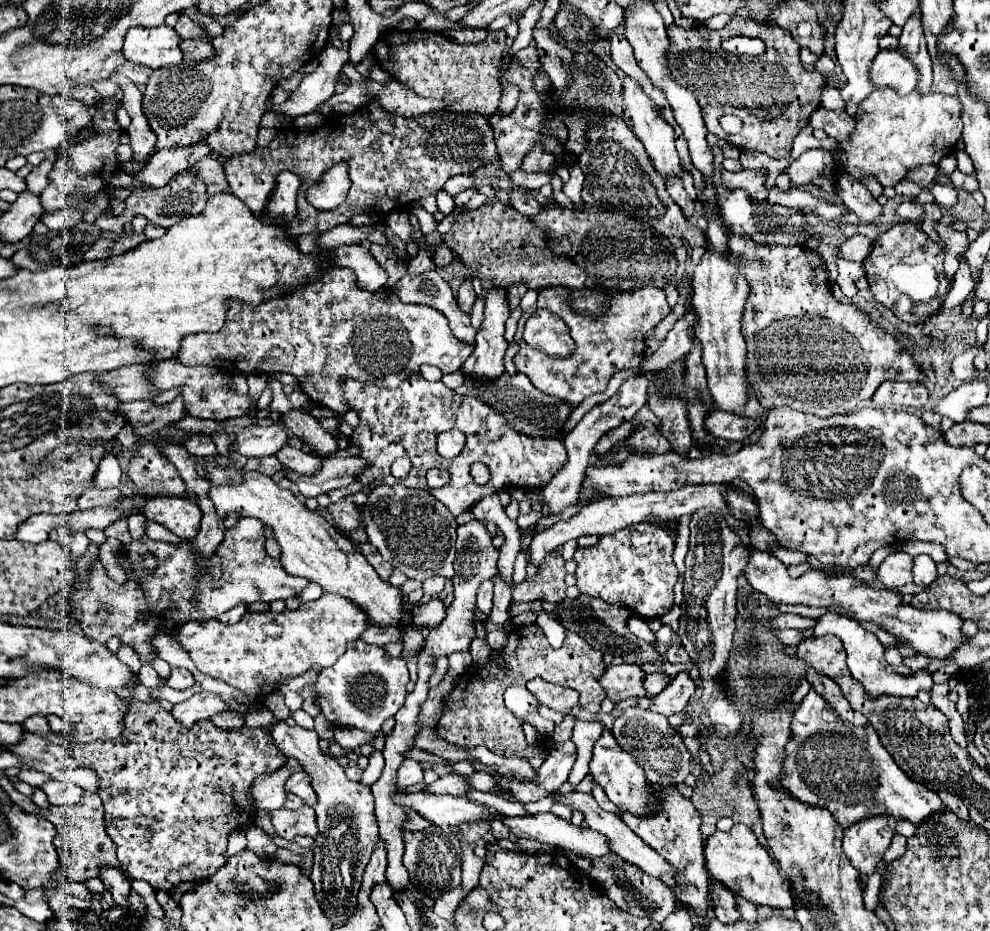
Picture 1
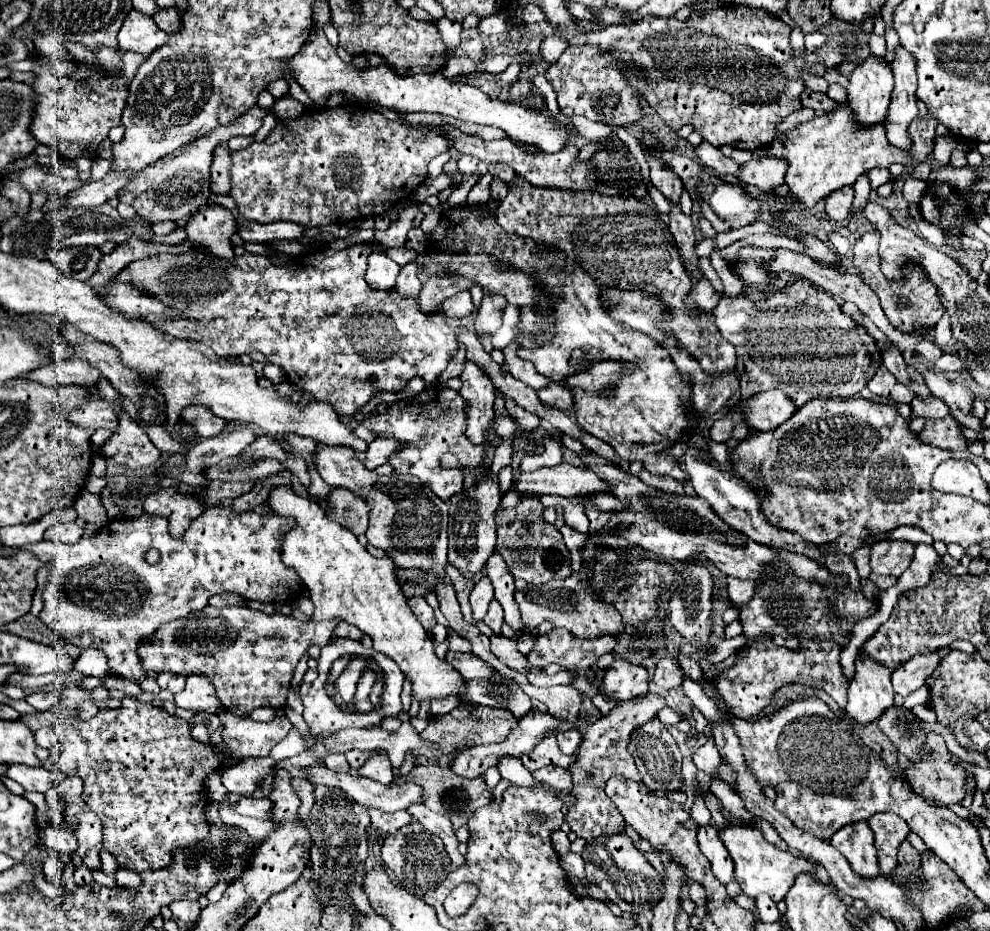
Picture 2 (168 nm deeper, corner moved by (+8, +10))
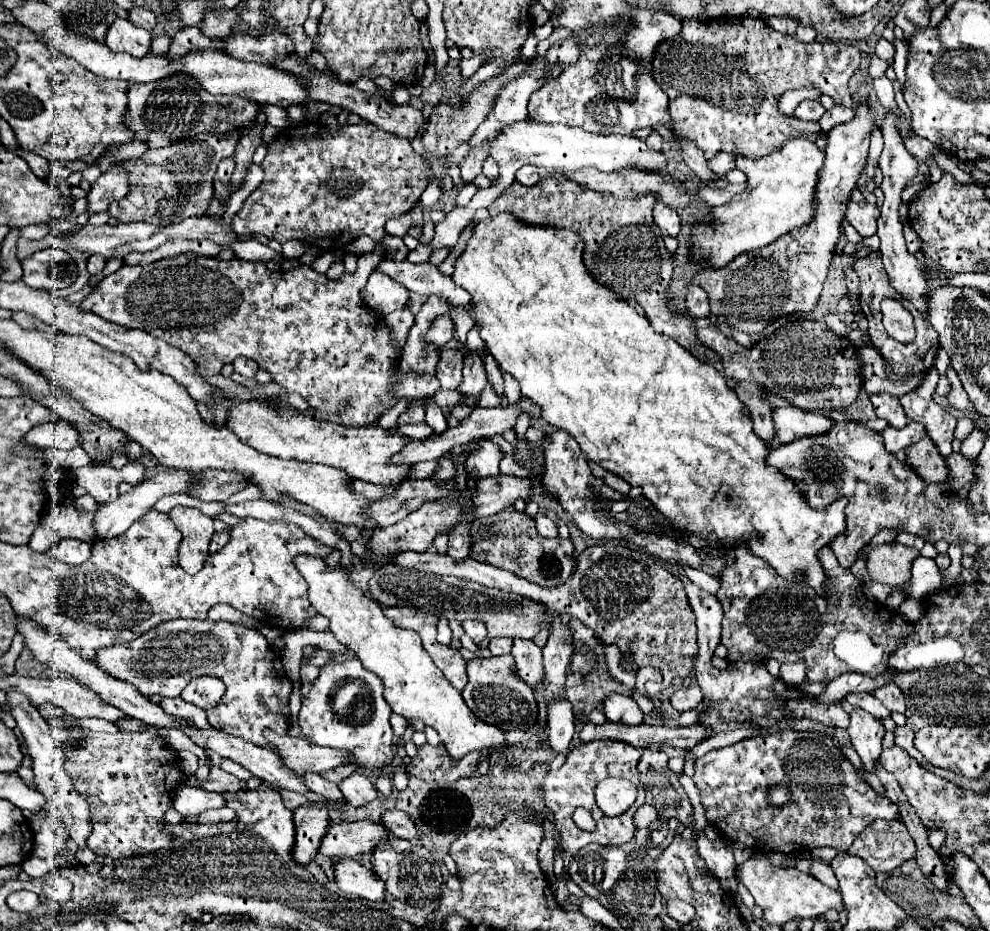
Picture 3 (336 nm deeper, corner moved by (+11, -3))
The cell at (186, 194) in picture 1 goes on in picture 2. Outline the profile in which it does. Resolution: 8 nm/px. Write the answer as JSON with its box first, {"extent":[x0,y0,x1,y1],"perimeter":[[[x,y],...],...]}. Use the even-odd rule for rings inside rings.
{"extent":[118,106,274,222],"perimeter":[[[252,106],[246,114],[242,114],[238,120],[234,120],[230,126],[220,126],[212,130],[210,134],[174,150],[174,154],[168,154],[166,158],[158,160],[156,164],[146,166],[146,170],[138,172],[130,184],[120,190],[118,200],[130,204],[138,216],[146,218],[148,222],[162,222],[162,220],[186,220],[190,214],[194,214],[208,198],[210,198],[210,162],[212,162],[212,150],[216,144],[226,142],[232,136],[252,136],[260,126],[264,116],[274,114],[272,110],[264,110],[260,106]]]}

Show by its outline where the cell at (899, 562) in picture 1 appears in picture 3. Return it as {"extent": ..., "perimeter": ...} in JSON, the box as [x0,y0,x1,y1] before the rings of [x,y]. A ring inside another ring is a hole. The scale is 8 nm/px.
{"extent":[867,541,919,587],"perimeter":[[[899,541],[877,545],[867,555],[867,571],[873,581],[899,587],[911,579],[911,565],[919,557],[919,551]]]}

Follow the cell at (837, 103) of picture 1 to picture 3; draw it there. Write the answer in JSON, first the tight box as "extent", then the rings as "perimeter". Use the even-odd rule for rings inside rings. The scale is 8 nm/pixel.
{"extent":[779,87,819,115],"perimeter":[[[805,87],[805,89],[797,89],[797,91],[785,91],[779,97],[779,111],[783,111],[783,115],[793,115],[795,107],[799,105],[799,101],[803,99],[819,99],[819,91],[813,87]]]}

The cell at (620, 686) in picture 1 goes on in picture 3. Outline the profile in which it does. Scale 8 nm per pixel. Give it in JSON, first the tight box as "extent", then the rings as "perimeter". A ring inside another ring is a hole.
{"extent":[603,695,643,725],"perimeter":[[[611,695],[603,701],[603,713],[607,721],[611,723],[623,723],[623,725],[641,725],[643,723],[643,711],[639,705],[627,697],[627,695]]]}

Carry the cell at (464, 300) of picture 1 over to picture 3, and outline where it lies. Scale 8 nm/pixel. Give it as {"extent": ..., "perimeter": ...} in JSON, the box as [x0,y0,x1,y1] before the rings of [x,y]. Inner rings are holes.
{"extent":[427,315,453,347],"perimeter":[[[441,315],[435,319],[435,323],[431,325],[429,333],[427,333],[427,341],[433,343],[435,347],[445,347],[453,337],[453,321],[449,315]]]}

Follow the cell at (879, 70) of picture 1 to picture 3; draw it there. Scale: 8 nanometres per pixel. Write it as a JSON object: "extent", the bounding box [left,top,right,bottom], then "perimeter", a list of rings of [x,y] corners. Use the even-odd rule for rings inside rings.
{"extent":[691,103,875,335],"perimeter":[[[861,103],[857,105],[855,117],[851,121],[837,125],[827,133],[825,163],[819,171],[819,183],[815,187],[817,207],[813,219],[807,225],[789,231],[767,247],[737,255],[723,269],[705,269],[691,279],[693,285],[699,285],[707,291],[713,315],[725,317],[727,323],[743,333],[757,335],[779,317],[809,313],[815,309],[835,247],[839,243],[843,203],[847,203],[851,197],[851,191],[857,187],[857,181],[867,163],[867,149],[873,127],[875,111],[871,105]]]}

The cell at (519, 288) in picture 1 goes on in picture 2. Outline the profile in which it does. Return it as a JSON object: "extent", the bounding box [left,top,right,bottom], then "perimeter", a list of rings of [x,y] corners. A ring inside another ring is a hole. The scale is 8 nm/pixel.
{"extent":[474,294,506,334],"perimeter":[[[484,294],[474,322],[476,334],[494,334],[502,326],[502,314],[506,308],[506,298],[502,294]]]}

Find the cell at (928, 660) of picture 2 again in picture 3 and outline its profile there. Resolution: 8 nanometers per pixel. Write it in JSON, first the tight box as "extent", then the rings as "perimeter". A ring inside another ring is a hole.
{"extent":[873,683,905,713],"perimeter":[[[893,683],[883,685],[883,687],[879,687],[879,689],[873,693],[873,697],[879,699],[889,711],[905,713],[905,697],[903,697],[903,693],[899,691],[897,685],[893,685]]]}

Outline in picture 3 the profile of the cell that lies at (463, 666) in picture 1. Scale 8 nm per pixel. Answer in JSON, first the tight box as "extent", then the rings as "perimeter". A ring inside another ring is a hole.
{"extent":[463,655,539,731],"perimeter":[[[503,655],[503,657],[489,657],[489,659],[473,659],[467,663],[467,675],[469,683],[463,689],[463,699],[467,707],[485,723],[495,725],[503,731],[513,731],[513,729],[531,729],[537,723],[539,715],[539,705],[535,701],[535,695],[519,677],[515,677],[515,661],[513,655]],[[485,687],[493,687],[493,693],[473,693],[473,691],[483,691]]]}

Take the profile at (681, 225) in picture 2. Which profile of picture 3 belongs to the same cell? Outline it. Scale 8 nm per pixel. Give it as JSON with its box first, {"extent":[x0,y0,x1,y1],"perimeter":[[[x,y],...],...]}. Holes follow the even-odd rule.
{"extent":[685,285,709,319],"perimeter":[[[687,285],[685,307],[687,307],[687,313],[691,313],[691,317],[695,317],[695,319],[707,319],[709,317],[707,293],[701,287],[697,287],[697,285]]]}

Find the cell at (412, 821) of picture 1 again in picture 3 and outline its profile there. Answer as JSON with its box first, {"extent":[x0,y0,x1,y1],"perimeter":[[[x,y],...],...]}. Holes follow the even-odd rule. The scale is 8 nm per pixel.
{"extent":[319,821,389,857],"perimeter":[[[333,821],[325,833],[319,853],[325,857],[355,857],[371,853],[389,833],[381,823],[373,821]]]}

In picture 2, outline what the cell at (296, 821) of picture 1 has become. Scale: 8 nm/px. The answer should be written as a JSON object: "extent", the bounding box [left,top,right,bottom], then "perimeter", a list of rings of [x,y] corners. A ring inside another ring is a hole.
{"extent":[236,798,274,820],"perimeter":[[[240,798],[236,812],[242,816],[254,816],[254,818],[270,820],[272,808],[274,808],[274,802],[270,802],[270,798]]]}

